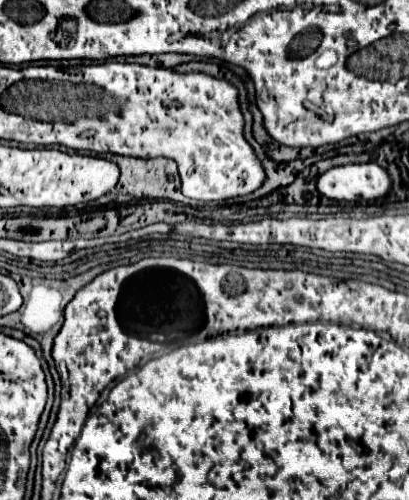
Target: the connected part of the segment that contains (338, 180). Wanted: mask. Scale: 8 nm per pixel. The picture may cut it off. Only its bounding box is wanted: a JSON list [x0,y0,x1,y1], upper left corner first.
[317,163,391,201]

